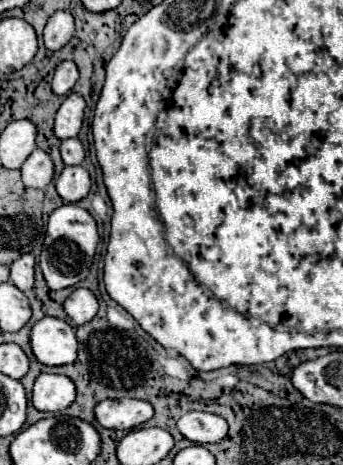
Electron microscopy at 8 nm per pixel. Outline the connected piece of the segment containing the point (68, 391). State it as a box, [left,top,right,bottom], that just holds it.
[33,373,75,411]

